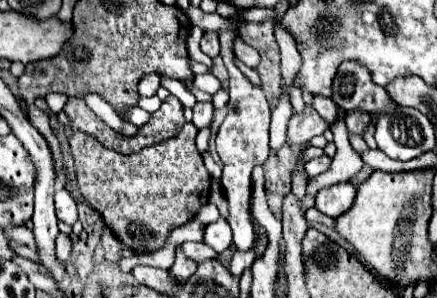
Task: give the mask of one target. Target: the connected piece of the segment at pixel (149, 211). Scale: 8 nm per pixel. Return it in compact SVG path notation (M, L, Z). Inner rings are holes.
M185 123L179 135L171 139L135 155L119 155L73 129L69 145L81 195L103 215L107 227L125 245L135 245L135 253L161 249L169 233L193 219L199 207L207 203L211 177L195 147L195 135L195 125Z

